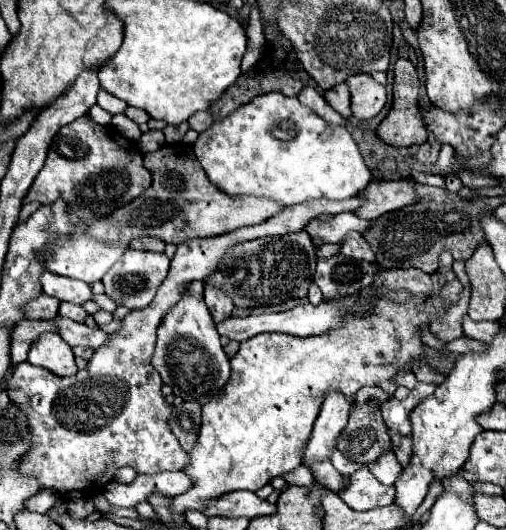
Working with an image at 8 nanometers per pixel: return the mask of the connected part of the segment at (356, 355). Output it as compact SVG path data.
M417 268L385 270L379 272L373 286L368 286L361 294L365 294L369 300L371 292L381 286L389 290L407 288L409 292L413 292L413 300L405 304L395 304L381 298L377 300L377 306L367 318L357 318L354 314L349 314L341 328L321 336L299 338L289 334L261 334L241 342L239 352L231 358L229 382L217 396L213 396L213 400L203 404L199 438L197 444L189 450L191 462L185 466L193 488L171 500L171 512L185 514L187 510L203 510L207 502L233 490L257 492L267 482L271 482L271 478L295 470L301 464L301 452L305 452L305 444L309 442L325 390L329 386L335 386L345 396L355 398L355 392L361 386L377 386L383 380L393 380L393 374L399 368L409 368L411 360L421 360L423 344L419 338L419 330L423 326L429 326L431 320L439 316L443 308L449 302L455 302L461 294L461 284L451 268L441 268L435 274L425 274Z

